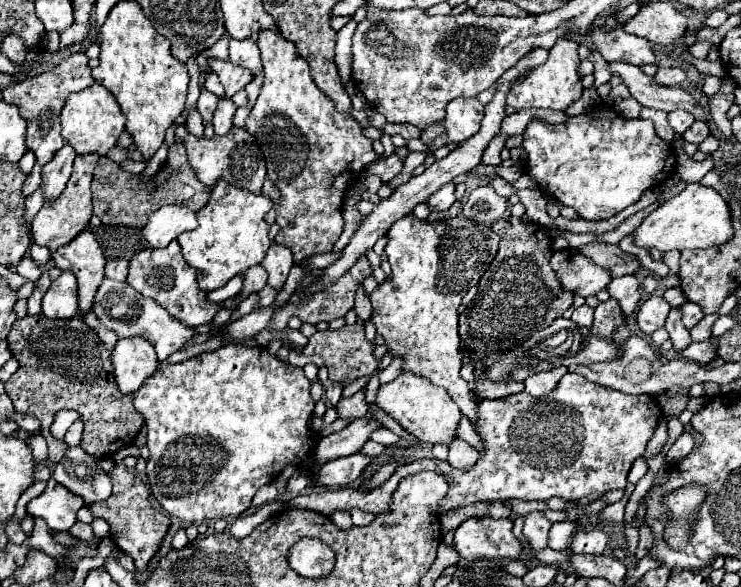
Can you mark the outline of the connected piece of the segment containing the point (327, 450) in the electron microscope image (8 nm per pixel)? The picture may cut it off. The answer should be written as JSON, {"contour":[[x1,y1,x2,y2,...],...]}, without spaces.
{"contour":[[357,420,351,426,343,428,341,432,335,432,335,434,329,434,325,438,319,438,319,442,317,442,315,450,313,450,315,460,319,464,325,464,329,460,355,454,367,442,369,432,373,428,377,428,377,426,379,426,379,422,375,422,375,420,371,420,371,422]]}

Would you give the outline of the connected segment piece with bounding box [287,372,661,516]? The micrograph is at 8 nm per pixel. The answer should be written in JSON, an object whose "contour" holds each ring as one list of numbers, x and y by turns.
{"contour":[[567,372,559,386,547,396,533,398,531,394,521,392,509,398,481,400,477,412,477,434,483,442,483,450,471,470,453,468,447,460,421,458,399,466,387,482,373,490,359,490,353,486,327,488,291,498,287,506,315,510,325,516,335,510,351,508,379,514,389,510,391,494,399,480,423,470,433,470,449,482,449,492,443,498,439,512,493,498,549,500,551,496,559,496,565,500,595,500,607,490,625,488,633,460,645,454,647,442,661,418,659,402,653,396,623,394,571,372]]}

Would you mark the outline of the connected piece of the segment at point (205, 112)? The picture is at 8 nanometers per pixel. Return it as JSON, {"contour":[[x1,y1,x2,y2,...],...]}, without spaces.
{"contour":[[201,88,201,98,199,98,199,104,197,104,197,110,199,110,203,122,211,122,213,112,217,108,217,102,219,102,219,98,215,94,211,94,205,88]]}

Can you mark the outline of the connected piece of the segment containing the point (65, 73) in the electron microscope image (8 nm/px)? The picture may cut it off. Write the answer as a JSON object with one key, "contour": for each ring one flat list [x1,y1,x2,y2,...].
{"contour":[[75,52,69,58,61,60,57,66,53,66,47,72,23,78,19,82,13,82,3,90,3,100,9,104,19,106,19,114,29,122,27,124,27,148,35,152,37,162,43,166,51,160,51,156,63,146,61,138,61,106,65,104,65,98,73,92,81,92,93,84,89,58,85,52]]}

